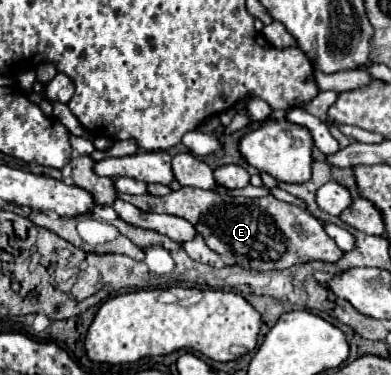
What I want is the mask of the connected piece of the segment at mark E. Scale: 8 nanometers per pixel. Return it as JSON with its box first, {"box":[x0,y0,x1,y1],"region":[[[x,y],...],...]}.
{"box":[118,188,344,270],"region":[[[180,188],[168,196],[130,196],[118,194],[120,200],[134,204],[144,212],[160,212],[186,218],[204,236],[206,244],[218,252],[226,262],[240,264],[248,270],[286,270],[306,262],[338,262],[344,252],[324,232],[322,222],[300,206],[280,202],[274,196],[244,198],[244,196],[220,196],[202,188]]]}

